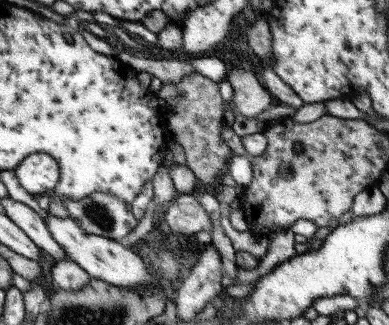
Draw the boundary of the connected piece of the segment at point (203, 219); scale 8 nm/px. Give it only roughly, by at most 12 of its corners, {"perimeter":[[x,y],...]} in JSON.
{"perimeter":[[178,194],[164,222],[184,240],[212,236],[212,220],[198,196]]}

